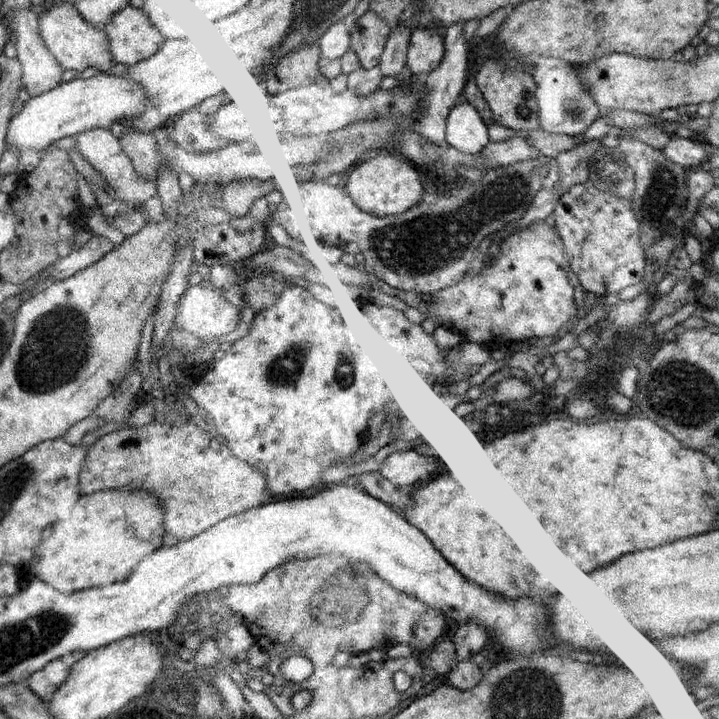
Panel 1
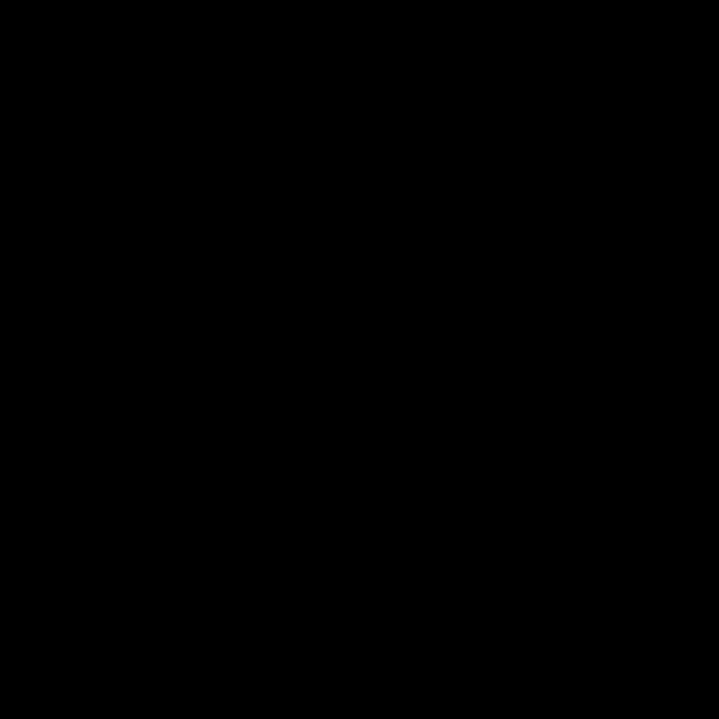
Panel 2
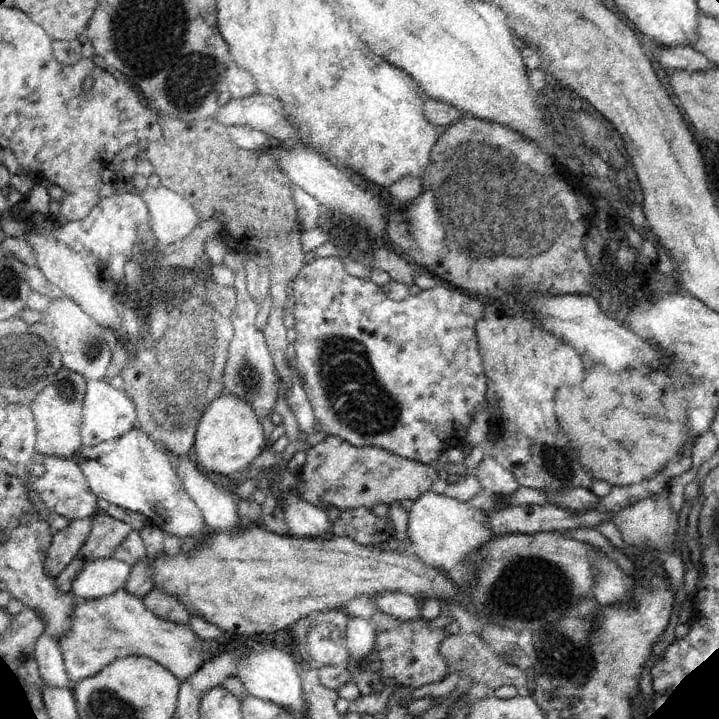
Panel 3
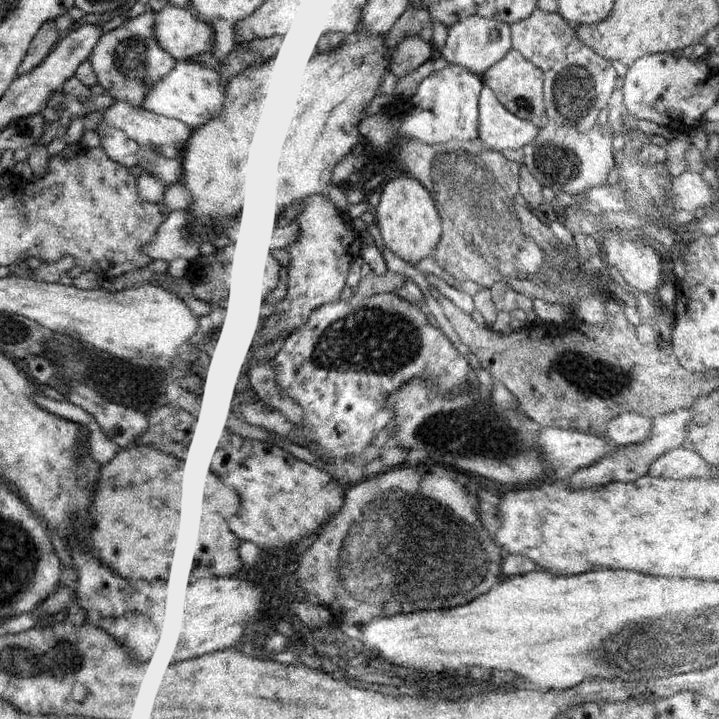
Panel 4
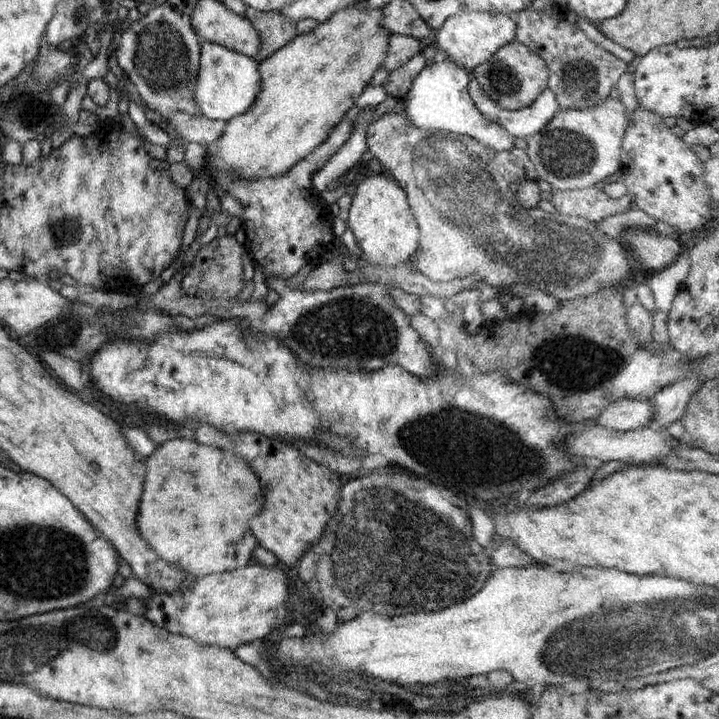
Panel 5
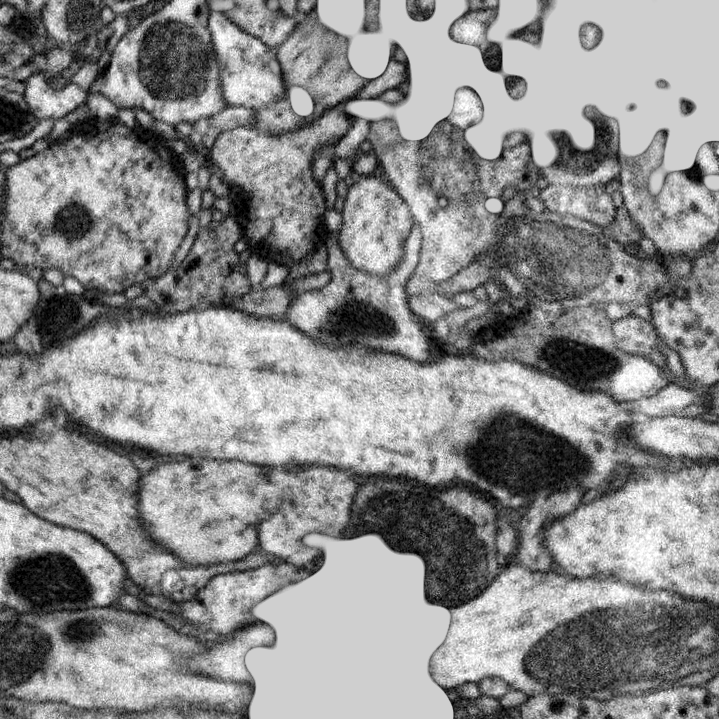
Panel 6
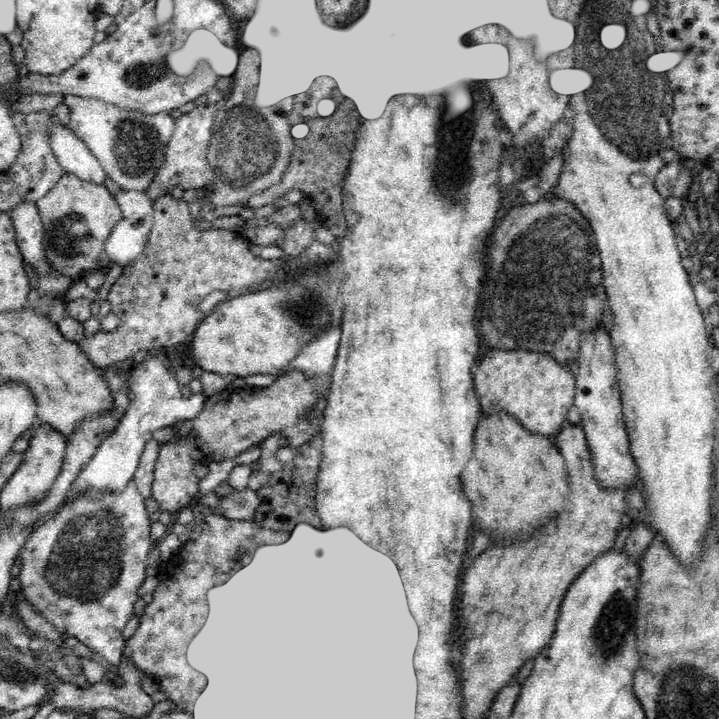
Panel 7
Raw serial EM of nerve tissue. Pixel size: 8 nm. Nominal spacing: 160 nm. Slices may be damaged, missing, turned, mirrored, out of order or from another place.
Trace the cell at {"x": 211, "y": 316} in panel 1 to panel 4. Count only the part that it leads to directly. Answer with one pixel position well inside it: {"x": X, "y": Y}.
{"x": 139, "y": 326}

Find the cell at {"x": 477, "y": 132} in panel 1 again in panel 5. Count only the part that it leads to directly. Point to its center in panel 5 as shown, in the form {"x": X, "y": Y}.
{"x": 530, "y": 122}

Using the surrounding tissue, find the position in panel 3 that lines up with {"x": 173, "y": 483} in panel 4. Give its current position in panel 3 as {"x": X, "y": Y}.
{"x": 571, "y": 417}

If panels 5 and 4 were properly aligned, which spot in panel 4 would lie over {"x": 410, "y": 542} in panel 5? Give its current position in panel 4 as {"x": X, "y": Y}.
{"x": 424, "y": 535}

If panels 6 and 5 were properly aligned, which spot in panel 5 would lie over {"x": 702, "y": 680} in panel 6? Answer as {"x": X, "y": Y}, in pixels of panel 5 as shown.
{"x": 698, "y": 668}

